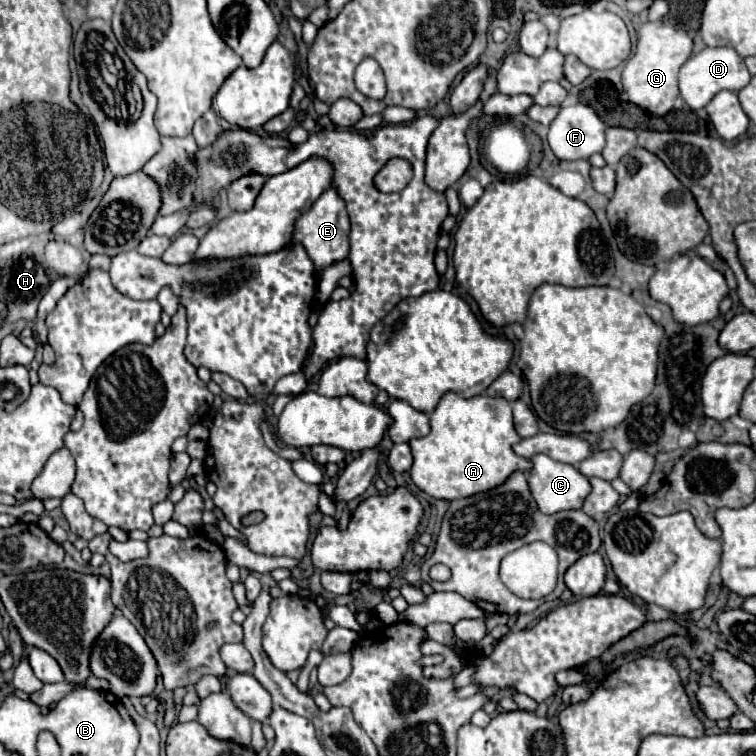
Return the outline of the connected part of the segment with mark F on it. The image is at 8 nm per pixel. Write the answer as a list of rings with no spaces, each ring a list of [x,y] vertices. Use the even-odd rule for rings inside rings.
[[[587,104],[563,106],[549,128],[549,146],[559,160],[587,160],[605,146],[605,124]]]

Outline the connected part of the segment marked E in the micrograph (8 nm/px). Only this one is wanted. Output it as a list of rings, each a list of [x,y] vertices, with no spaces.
[[[329,186],[325,190],[323,196],[319,196],[319,200],[311,206],[311,210],[307,210],[295,224],[295,234],[293,234],[293,244],[301,242],[305,246],[305,250],[309,252],[311,260],[315,262],[317,270],[325,270],[327,264],[331,262],[339,262],[343,258],[347,258],[349,254],[349,216],[347,216],[347,208],[343,198],[339,196],[335,186]]]

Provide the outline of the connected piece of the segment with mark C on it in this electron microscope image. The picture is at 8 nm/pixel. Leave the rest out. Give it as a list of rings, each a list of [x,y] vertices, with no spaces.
[[[535,454],[535,458],[531,458],[531,464],[533,466],[527,472],[527,482],[529,482],[531,494],[533,494],[539,510],[543,514],[555,514],[561,510],[571,510],[571,508],[583,506],[583,500],[591,492],[591,484],[577,468],[573,468],[571,464],[555,462],[547,454]]]

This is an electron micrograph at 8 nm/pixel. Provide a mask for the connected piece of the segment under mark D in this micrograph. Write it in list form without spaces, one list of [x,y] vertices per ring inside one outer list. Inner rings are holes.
[[[705,48],[699,54],[693,54],[679,70],[681,98],[687,102],[691,110],[705,108],[711,102],[711,98],[721,90],[739,92],[741,88],[747,86],[749,80],[751,80],[751,74],[747,72],[743,58],[731,48]]]

